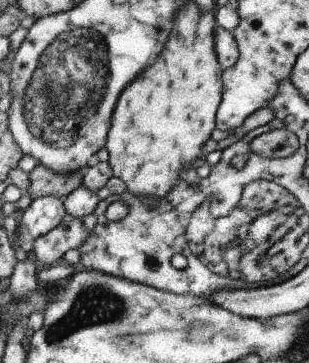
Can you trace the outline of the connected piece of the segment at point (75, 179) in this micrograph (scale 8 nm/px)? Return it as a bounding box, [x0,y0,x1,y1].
[26,165,84,201]

